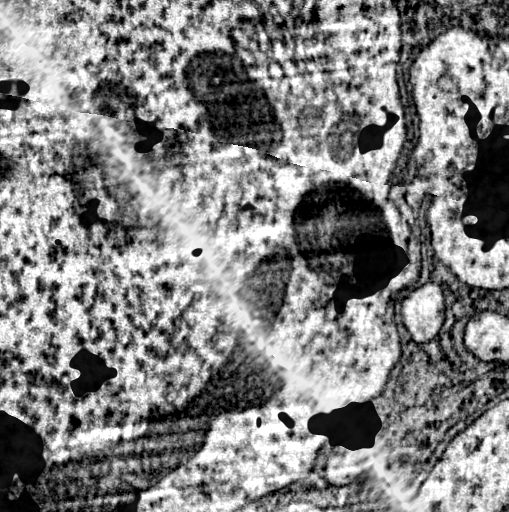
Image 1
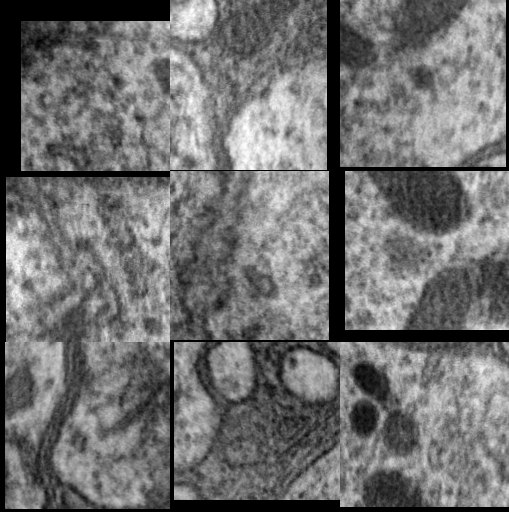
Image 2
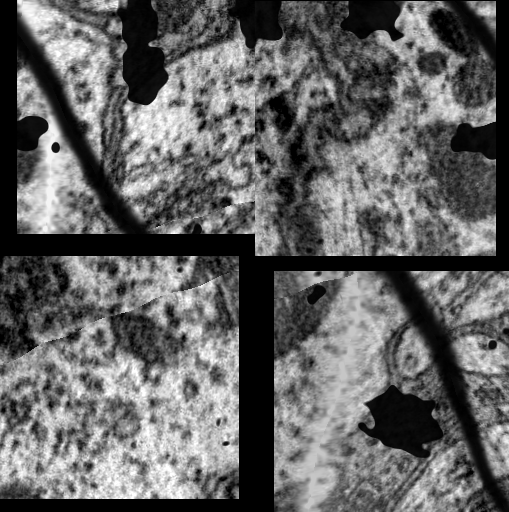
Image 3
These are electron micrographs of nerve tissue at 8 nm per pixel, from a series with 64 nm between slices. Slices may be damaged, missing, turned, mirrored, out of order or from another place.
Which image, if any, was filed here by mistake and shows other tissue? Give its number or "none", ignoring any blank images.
none

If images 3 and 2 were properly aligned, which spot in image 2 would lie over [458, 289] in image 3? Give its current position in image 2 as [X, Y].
[150, 453]

